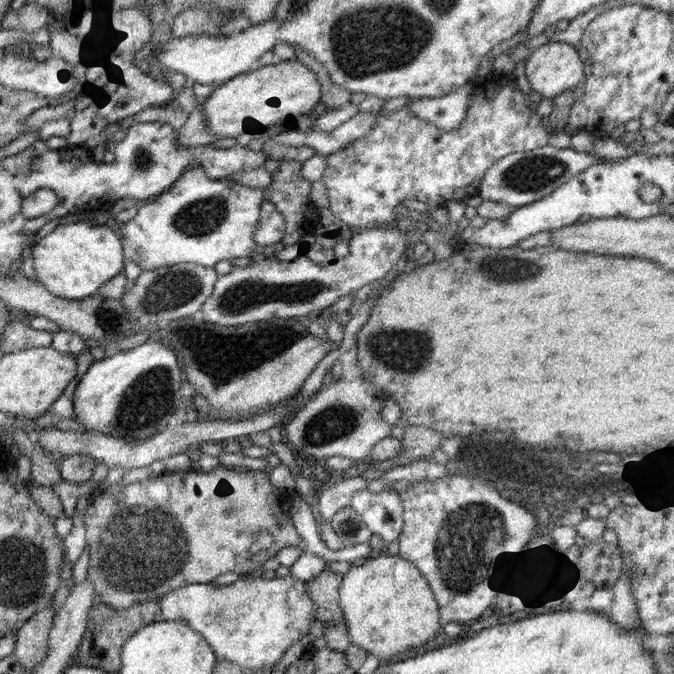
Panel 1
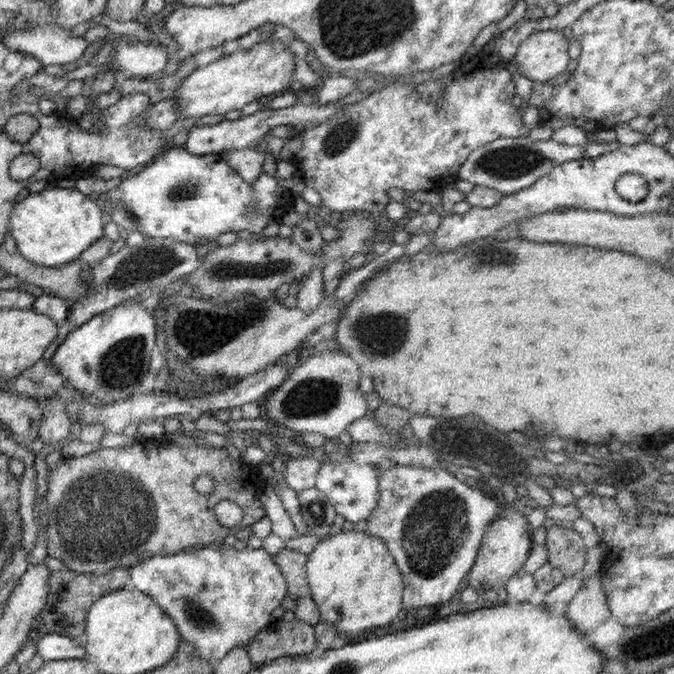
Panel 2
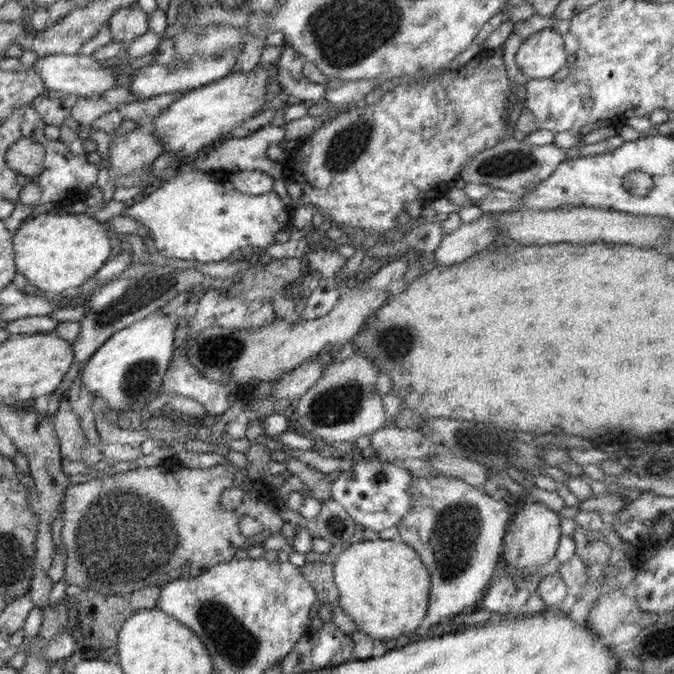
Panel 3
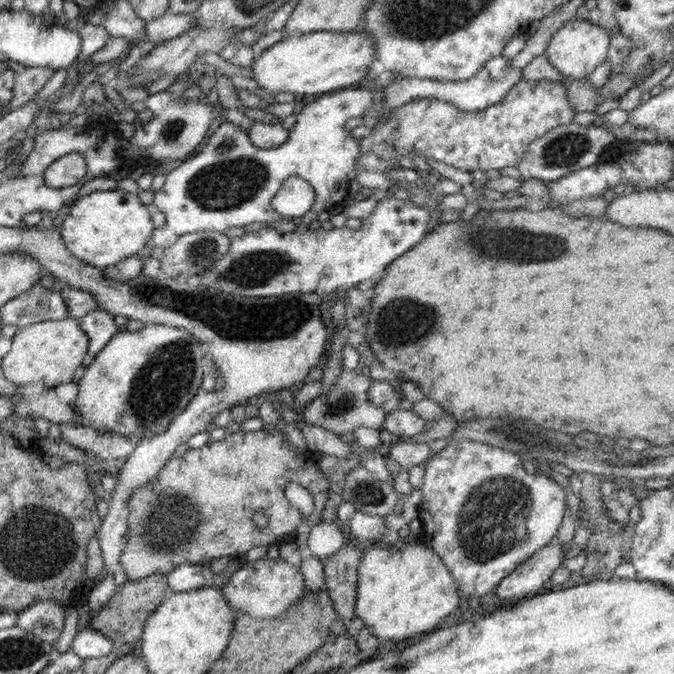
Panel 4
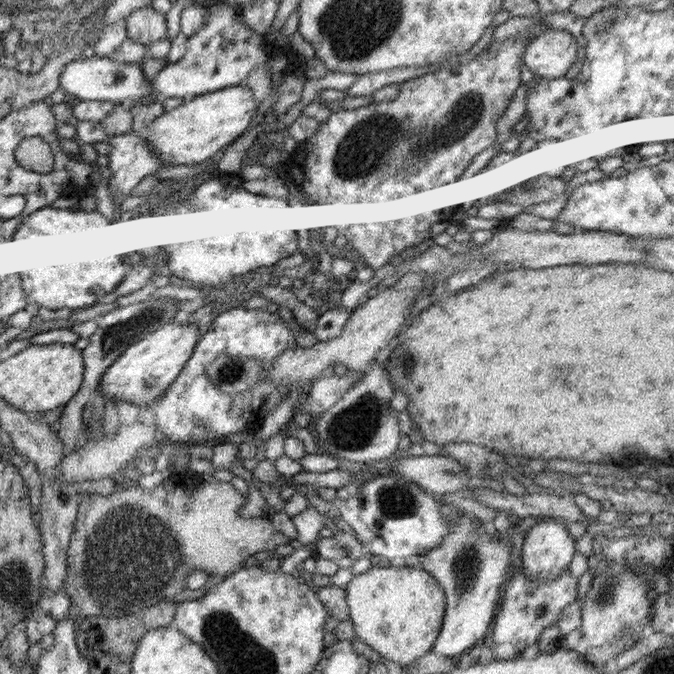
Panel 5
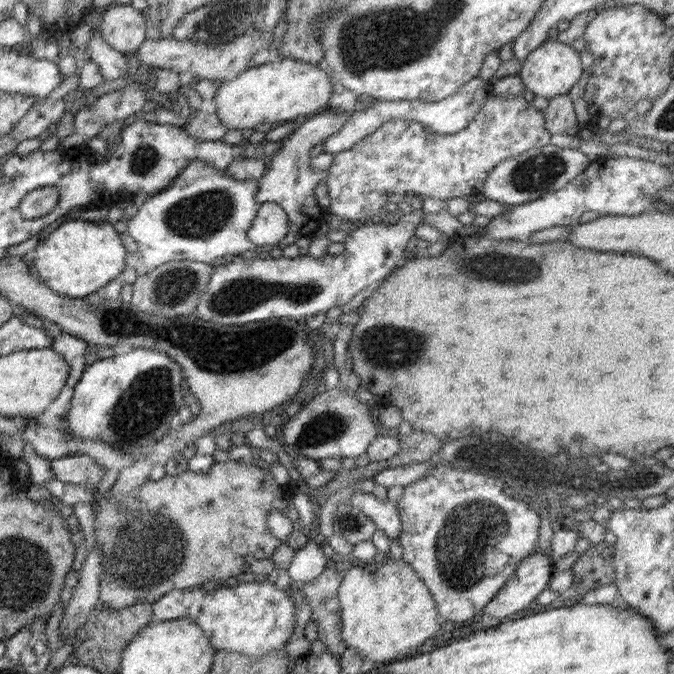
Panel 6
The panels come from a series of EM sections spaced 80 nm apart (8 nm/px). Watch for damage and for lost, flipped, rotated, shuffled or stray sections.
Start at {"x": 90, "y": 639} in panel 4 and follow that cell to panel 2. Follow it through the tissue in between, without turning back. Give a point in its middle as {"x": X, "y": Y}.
{"x": 51, "y": 647}

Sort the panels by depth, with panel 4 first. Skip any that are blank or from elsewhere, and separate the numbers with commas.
4, 6, 1, 2, 3, 5

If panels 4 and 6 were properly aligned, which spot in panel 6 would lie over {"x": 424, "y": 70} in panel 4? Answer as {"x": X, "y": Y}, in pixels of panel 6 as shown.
{"x": 396, "y": 94}

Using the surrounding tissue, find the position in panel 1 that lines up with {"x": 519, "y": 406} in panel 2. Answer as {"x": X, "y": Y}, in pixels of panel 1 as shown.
{"x": 546, "y": 419}

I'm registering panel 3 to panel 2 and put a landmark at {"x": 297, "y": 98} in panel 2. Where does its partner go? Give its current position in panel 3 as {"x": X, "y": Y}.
{"x": 298, "y": 110}

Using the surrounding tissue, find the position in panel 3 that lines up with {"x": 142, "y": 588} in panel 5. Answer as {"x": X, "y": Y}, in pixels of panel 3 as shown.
{"x": 131, "y": 567}

